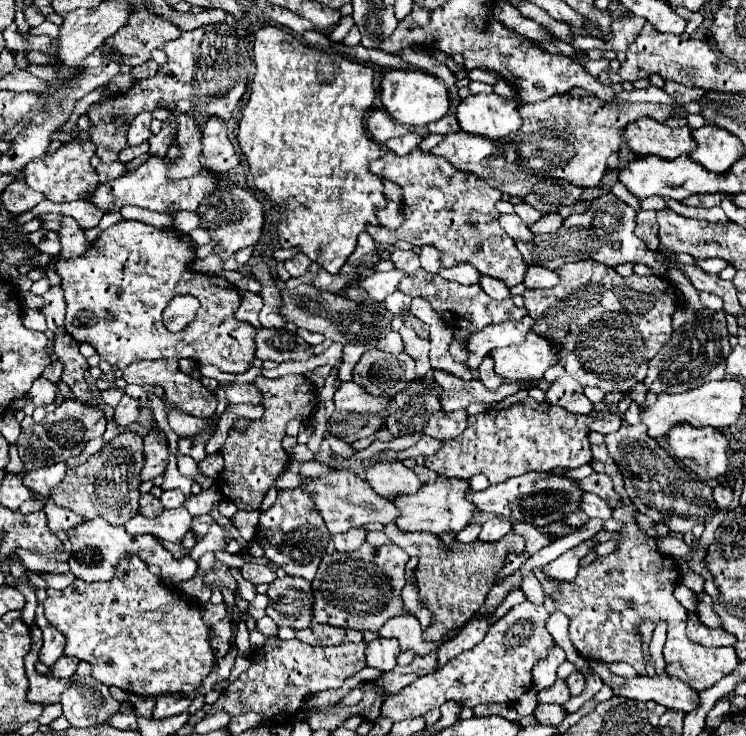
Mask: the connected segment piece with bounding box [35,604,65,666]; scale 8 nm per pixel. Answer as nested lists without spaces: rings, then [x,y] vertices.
[[[39,604],[37,606],[37,612],[35,612],[35,620],[37,620],[37,626],[41,628],[43,632],[43,648],[39,652],[39,660],[47,666],[53,666],[55,660],[59,656],[63,656],[63,648],[65,648],[65,636],[61,636],[61,632],[57,632],[57,628],[53,628],[53,624],[49,624],[45,620],[45,614],[43,614],[43,606]]]

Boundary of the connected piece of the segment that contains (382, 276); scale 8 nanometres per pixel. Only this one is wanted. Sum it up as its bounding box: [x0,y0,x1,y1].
[361,268,405,302]

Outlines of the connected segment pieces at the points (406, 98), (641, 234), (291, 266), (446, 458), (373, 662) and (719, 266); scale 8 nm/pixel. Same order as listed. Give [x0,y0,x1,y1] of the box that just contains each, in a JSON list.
[[381,70,451,126],[637,210,659,250],[285,254,311,276],[425,398,621,484],[367,638,399,670],[697,258,727,274]]

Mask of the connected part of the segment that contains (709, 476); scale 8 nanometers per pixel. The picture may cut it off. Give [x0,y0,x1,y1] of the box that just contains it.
[667,424,729,480]

